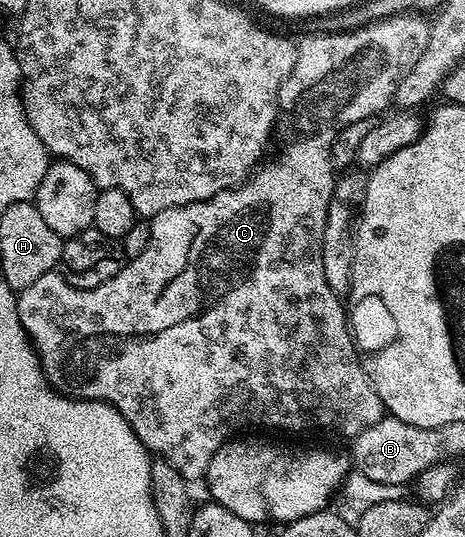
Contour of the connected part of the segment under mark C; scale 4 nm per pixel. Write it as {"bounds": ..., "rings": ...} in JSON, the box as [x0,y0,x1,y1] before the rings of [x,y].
{"bounds":[17,21,386,481],"rings":[[[383,21],[370,27],[360,27],[358,31],[347,31],[342,35],[307,35],[297,43],[295,69],[291,69],[287,81],[283,81],[277,98],[277,106],[283,112],[284,122],[285,119],[289,122],[293,135],[286,137],[285,144],[281,147],[281,156],[277,160],[270,158],[262,162],[238,187],[219,193],[207,201],[163,209],[163,213],[152,216],[149,223],[151,241],[147,241],[147,249],[143,249],[139,257],[128,260],[124,269],[115,273],[111,281],[95,289],[79,289],[72,287],[60,270],[54,269],[43,273],[39,281],[27,285],[27,289],[23,289],[17,295],[19,321],[37,349],[37,355],[41,358],[41,368],[45,370],[49,386],[74,399],[98,399],[110,403],[119,413],[123,413],[145,450],[167,460],[187,481],[204,480],[209,473],[211,457],[215,457],[215,453],[224,443],[244,432],[241,431],[244,427],[278,427],[281,431],[326,431],[329,435],[352,437],[375,425],[375,421],[379,421],[386,414],[379,393],[375,393],[373,382],[369,380],[369,375],[361,363],[361,356],[349,326],[346,304],[342,296],[336,295],[331,285],[327,285],[321,252],[323,229],[327,225],[327,209],[335,182],[335,168],[331,161],[333,142],[340,131],[347,129],[347,125],[352,125],[354,121],[374,118],[370,111],[347,109],[349,105],[345,103],[353,95],[355,69],[359,61],[367,57],[367,51],[375,51],[375,47],[383,43],[385,31],[380,25],[383,25]]]}

